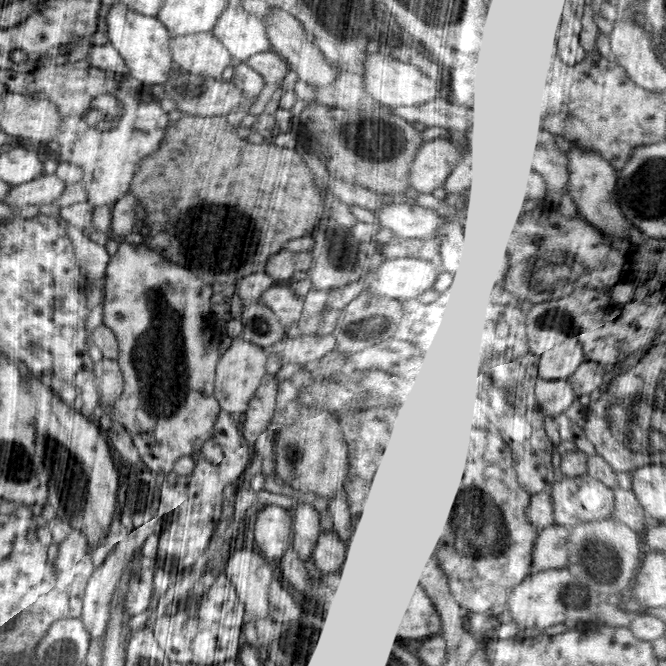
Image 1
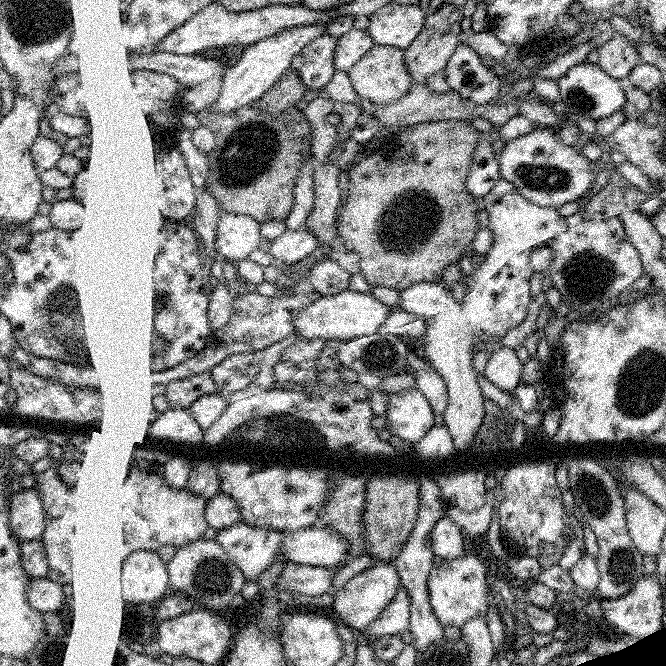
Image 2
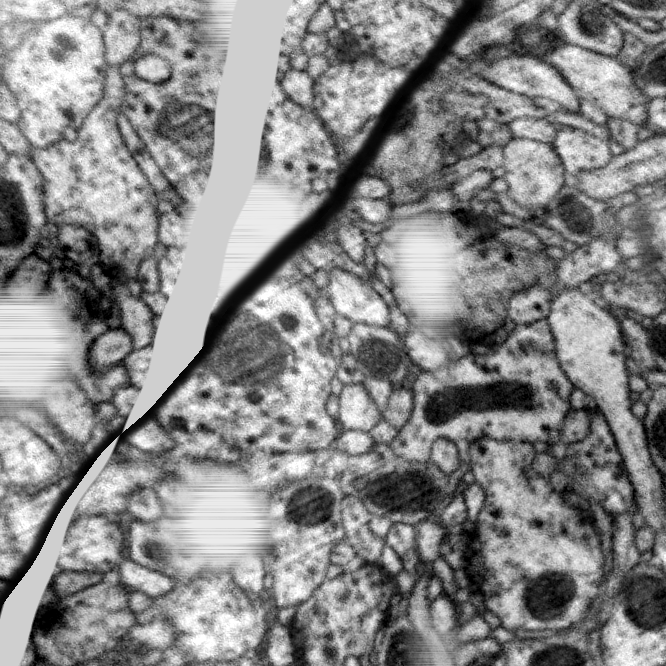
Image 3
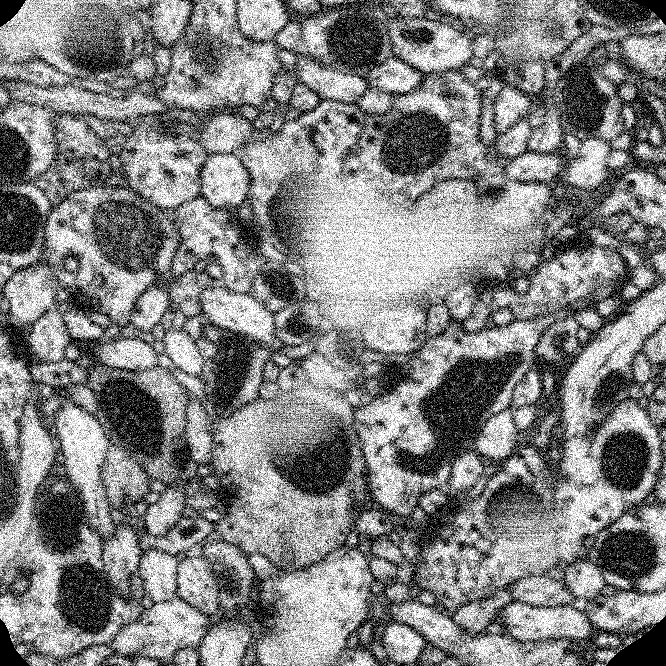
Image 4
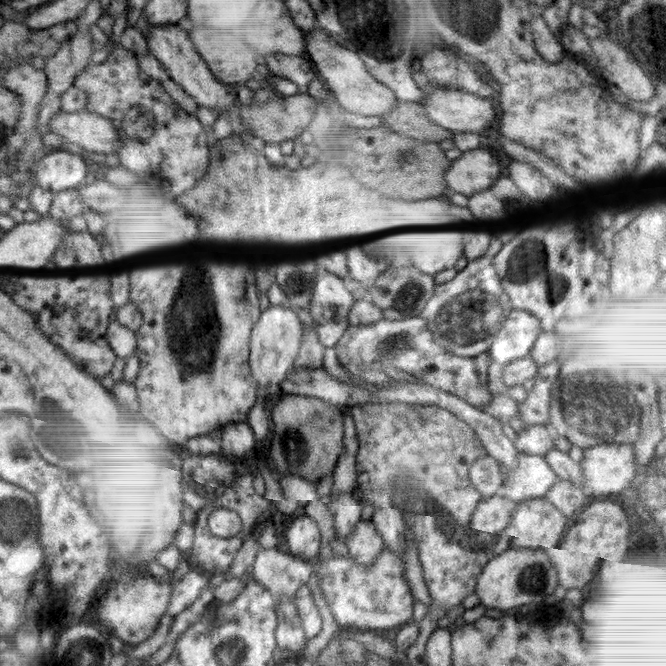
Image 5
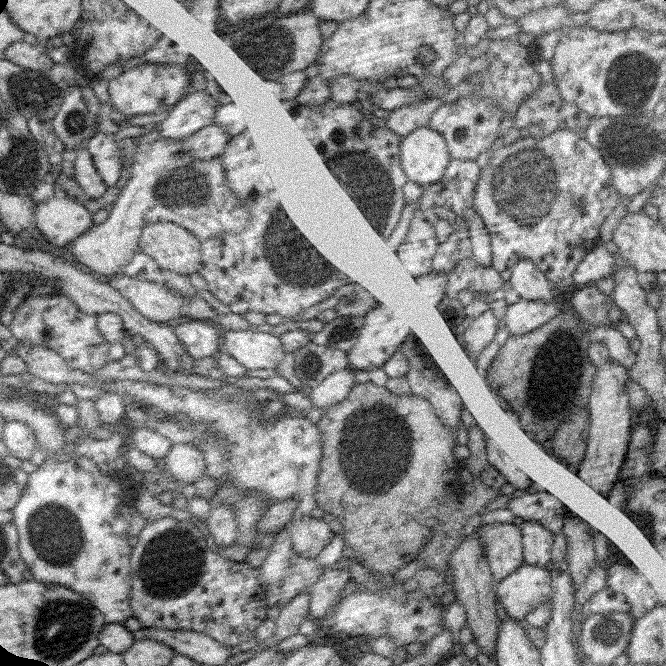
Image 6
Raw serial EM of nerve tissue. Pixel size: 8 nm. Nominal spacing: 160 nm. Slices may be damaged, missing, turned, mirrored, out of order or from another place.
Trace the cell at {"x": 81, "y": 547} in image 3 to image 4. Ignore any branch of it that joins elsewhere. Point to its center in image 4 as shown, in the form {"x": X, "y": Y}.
{"x": 432, "y": 47}

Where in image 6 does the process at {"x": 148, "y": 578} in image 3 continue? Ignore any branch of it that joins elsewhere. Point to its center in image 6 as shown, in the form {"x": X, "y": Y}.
{"x": 86, "y": 177}

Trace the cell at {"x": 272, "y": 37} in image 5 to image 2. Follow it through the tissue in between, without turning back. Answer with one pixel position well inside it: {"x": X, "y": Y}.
{"x": 352, "y": 46}

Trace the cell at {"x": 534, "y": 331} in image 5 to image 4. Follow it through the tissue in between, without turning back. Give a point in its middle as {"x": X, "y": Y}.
{"x": 226, "y": 183}

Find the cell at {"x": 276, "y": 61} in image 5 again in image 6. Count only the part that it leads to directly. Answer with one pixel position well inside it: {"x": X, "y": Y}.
{"x": 513, "y": 470}

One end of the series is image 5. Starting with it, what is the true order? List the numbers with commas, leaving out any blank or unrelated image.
5, 1, 4, 6, 2, 3

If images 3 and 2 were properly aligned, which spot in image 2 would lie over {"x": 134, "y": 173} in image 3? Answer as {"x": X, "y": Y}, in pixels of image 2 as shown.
{"x": 69, "y": 379}

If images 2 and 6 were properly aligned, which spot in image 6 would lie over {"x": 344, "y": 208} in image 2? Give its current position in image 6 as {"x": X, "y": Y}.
{"x": 429, "y": 428}

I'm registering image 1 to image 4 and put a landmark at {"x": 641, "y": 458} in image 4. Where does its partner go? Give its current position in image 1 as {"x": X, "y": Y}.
{"x": 2, "y": 476}

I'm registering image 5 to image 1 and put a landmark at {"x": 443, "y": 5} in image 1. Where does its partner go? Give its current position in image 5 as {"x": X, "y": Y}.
{"x": 481, "y": 22}

